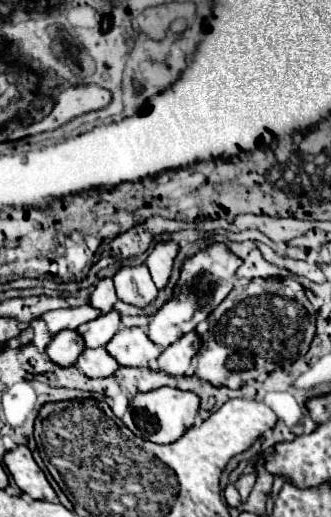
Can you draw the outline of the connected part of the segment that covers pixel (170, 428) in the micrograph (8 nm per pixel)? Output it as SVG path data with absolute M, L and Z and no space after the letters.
M160 387L150 393L136 395L134 401L130 403L128 413L122 417L122 421L136 437L142 437L158 445L168 445L178 441L194 425L198 415L198 405L200 405L200 399L196 399L196 395L192 395L190 391Z

